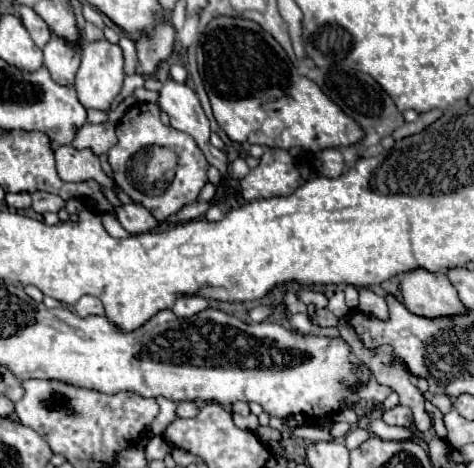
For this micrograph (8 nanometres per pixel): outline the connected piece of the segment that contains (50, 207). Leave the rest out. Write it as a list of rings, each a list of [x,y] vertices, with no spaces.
[[[35,191],[33,195],[33,211],[37,213],[59,213],[59,209],[65,207],[65,201],[59,197],[59,195],[53,195],[53,193],[45,193],[45,191]]]

